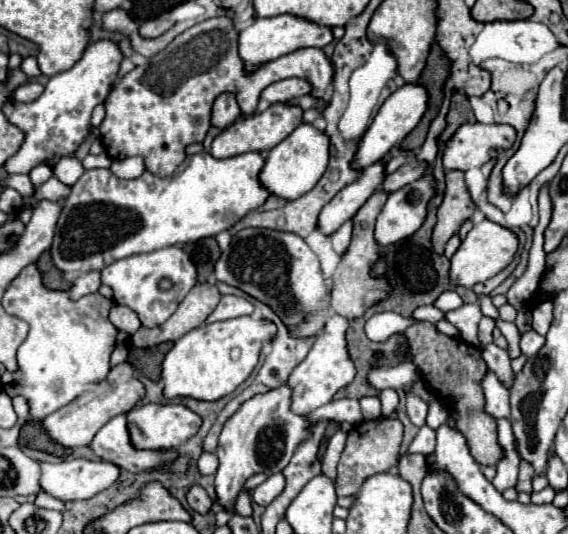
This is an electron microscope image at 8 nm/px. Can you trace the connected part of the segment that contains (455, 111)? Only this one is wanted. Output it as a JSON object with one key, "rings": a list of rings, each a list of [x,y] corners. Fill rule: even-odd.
{"rings":[[[455,93],[453,95],[447,121],[449,121],[449,125],[447,125],[447,129],[443,131],[443,137],[441,137],[443,143],[447,143],[463,123],[473,123],[475,121],[473,111],[469,107],[469,101],[467,101],[467,97],[463,93]]]}

